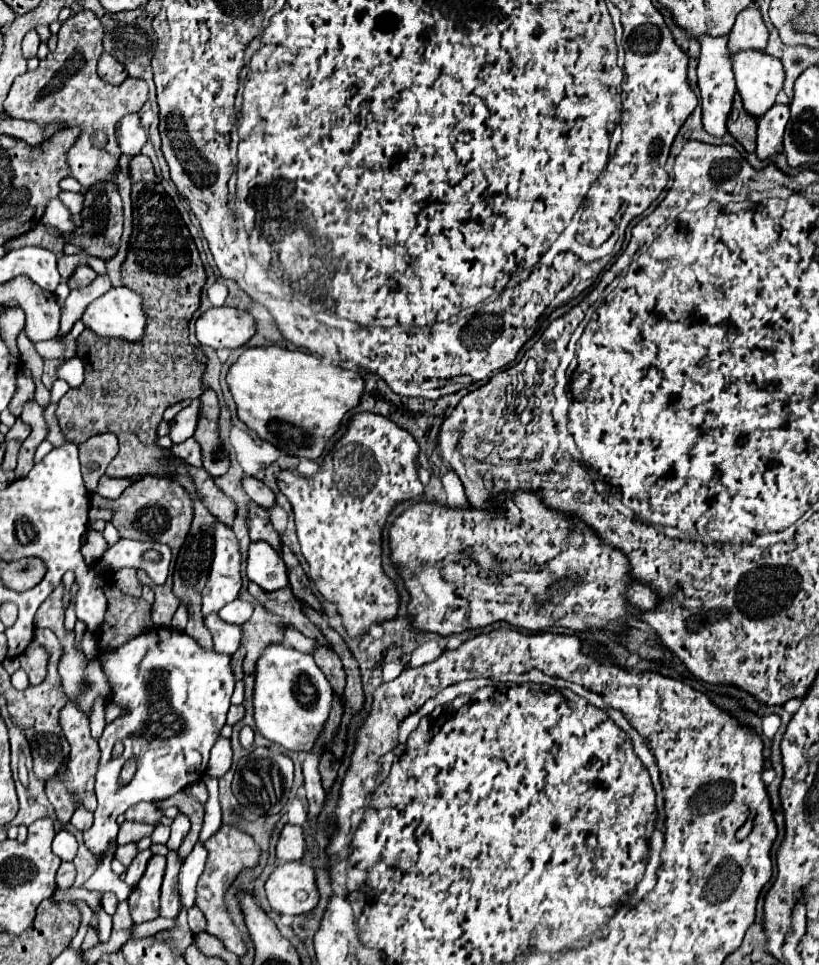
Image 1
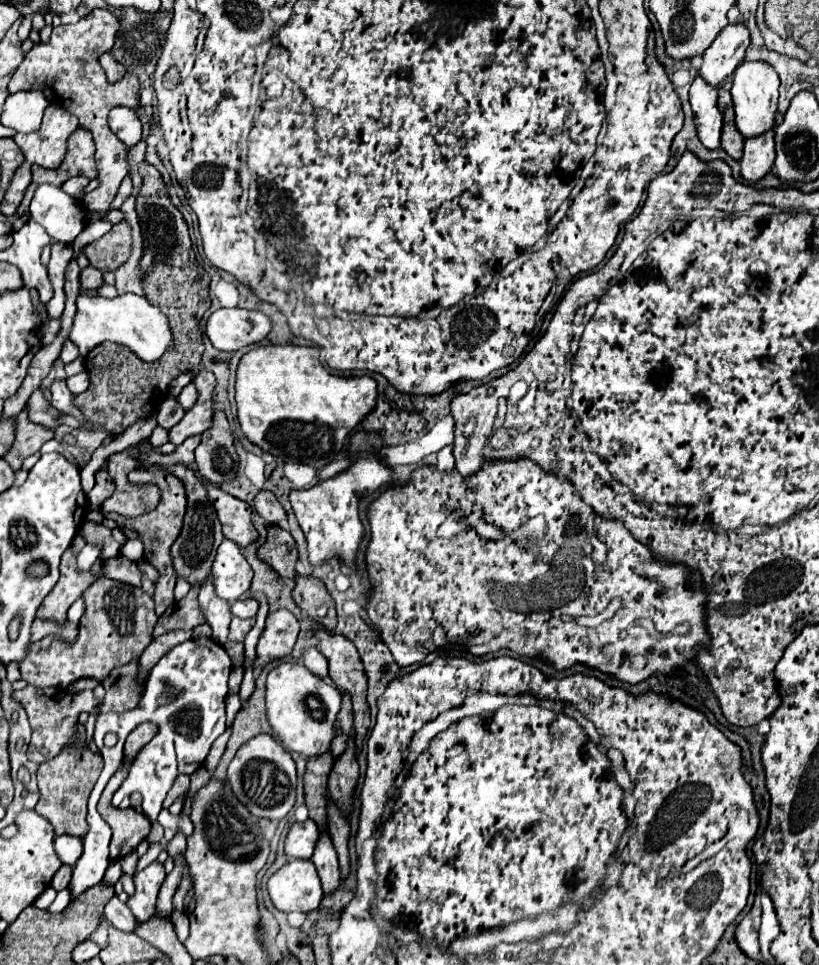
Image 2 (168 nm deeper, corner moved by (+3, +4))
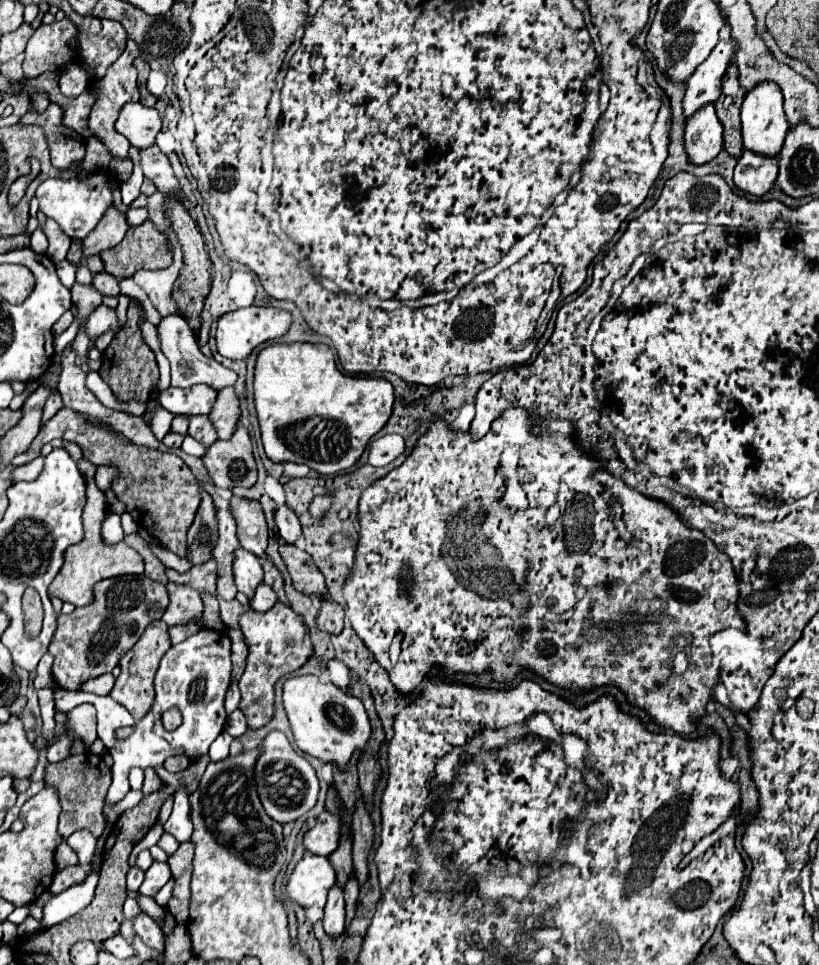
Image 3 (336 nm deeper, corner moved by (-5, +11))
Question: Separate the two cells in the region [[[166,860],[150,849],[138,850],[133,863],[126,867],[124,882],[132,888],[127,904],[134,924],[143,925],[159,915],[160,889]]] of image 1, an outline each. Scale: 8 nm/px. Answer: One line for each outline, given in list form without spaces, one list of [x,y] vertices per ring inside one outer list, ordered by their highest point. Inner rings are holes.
[[[150,849],[138,850],[135,859],[133,859],[133,863],[131,863],[129,867],[126,867],[127,874],[125,875],[124,882],[127,883],[129,887],[133,888],[137,883],[139,883],[151,857],[152,851]]]
[[[152,854],[147,868],[127,899],[130,915],[134,924],[143,925],[159,915],[160,889],[166,860],[163,855]]]

